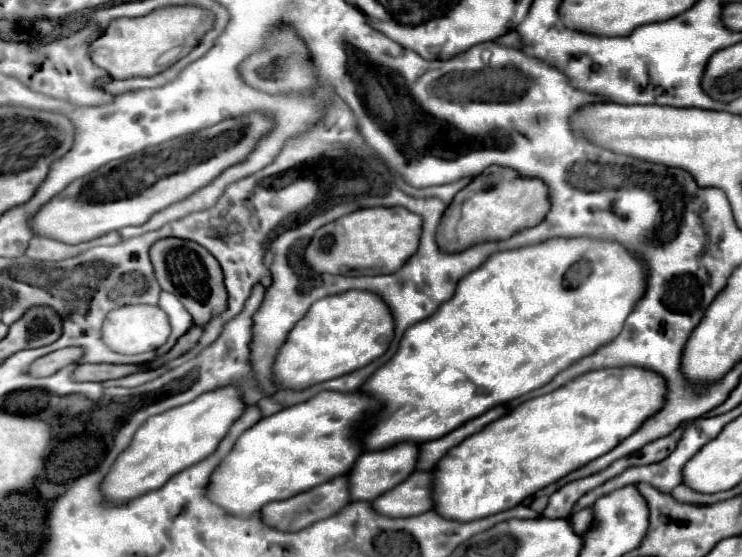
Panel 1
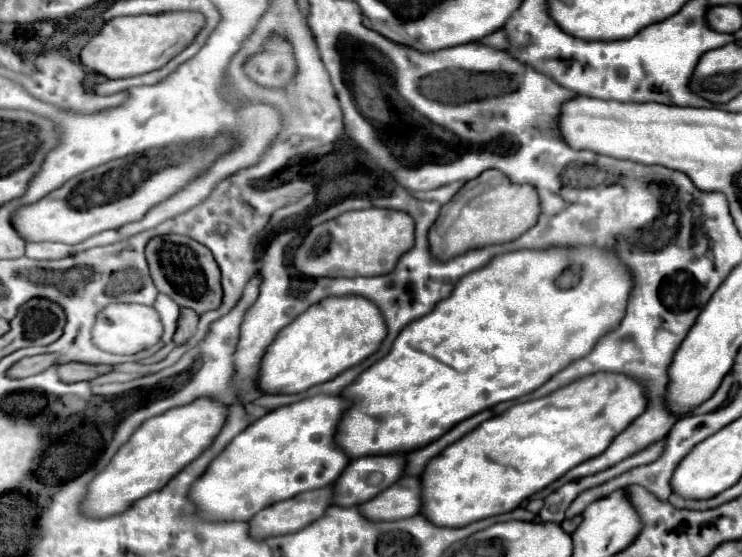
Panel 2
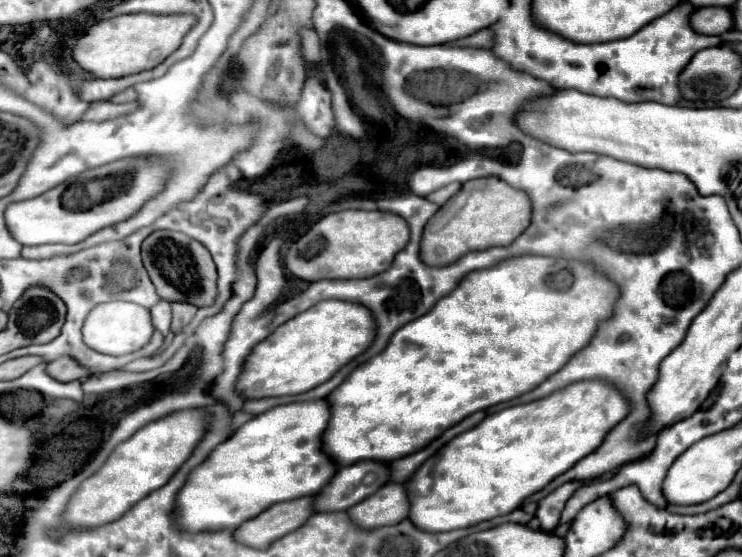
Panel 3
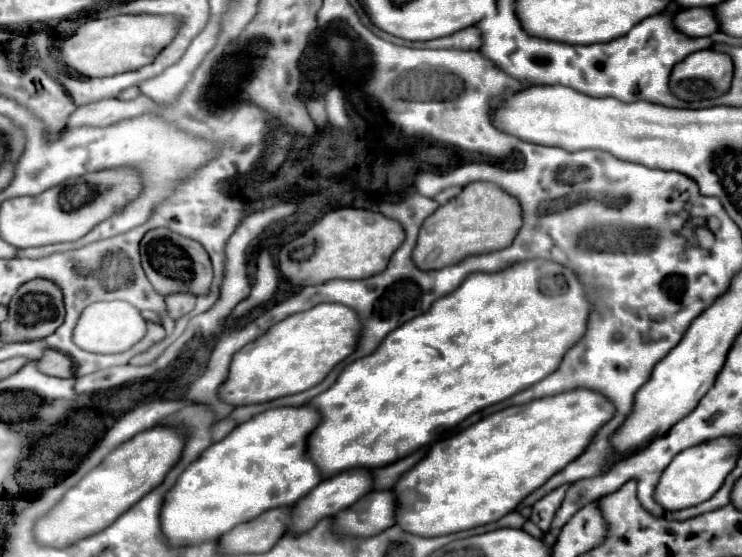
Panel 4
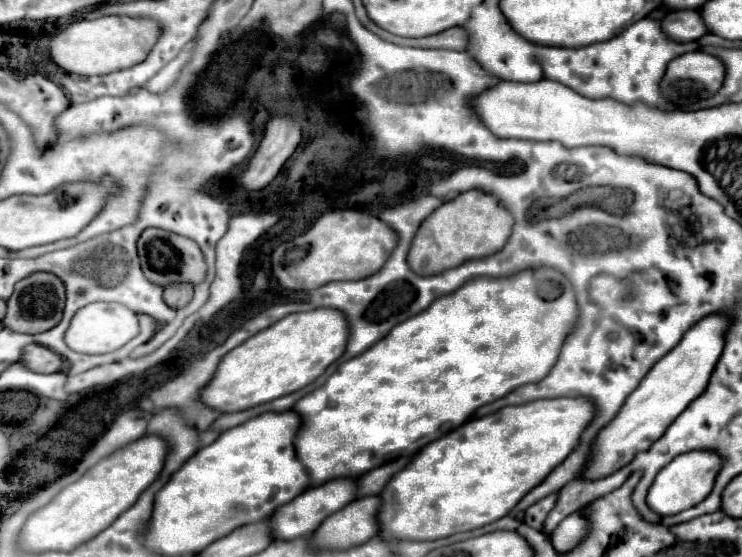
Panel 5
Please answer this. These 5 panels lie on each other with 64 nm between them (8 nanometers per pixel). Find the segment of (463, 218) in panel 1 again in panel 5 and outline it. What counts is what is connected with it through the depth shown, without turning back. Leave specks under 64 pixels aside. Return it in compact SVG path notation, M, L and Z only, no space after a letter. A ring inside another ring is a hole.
M468 190L456 196L450 202L444 202L440 208L436 208L418 228L410 252L408 252L408 264L416 274L428 276L438 274L448 268L460 266L464 260L484 258L508 242L512 234L514 218L510 210L494 196L480 190Z

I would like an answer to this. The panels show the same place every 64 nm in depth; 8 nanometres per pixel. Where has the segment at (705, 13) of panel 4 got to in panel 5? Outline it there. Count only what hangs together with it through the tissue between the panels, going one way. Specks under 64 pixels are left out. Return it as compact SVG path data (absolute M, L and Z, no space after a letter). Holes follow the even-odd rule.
M674 10L662 20L662 30L676 42L698 40L708 34L708 28L698 10Z

